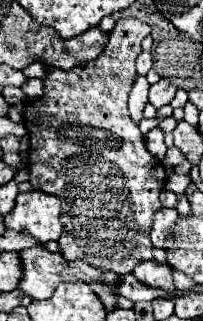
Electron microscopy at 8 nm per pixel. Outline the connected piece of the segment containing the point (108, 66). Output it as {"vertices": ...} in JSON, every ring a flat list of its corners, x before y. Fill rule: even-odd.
{"vertices":[[119,19,115,29,109,33,109,43,101,57,69,71,47,69,47,77,43,79,45,95,25,103,27,111,23,119,29,131,31,185,39,191,57,195,63,203,61,225,65,235,57,241,59,253,67,261,85,259,99,269,111,269,119,275,127,275,137,263,153,259,149,231,153,213,161,209,159,193,167,179,161,161,147,151,143,135,127,111,127,95,137,79,135,59,141,53,141,41,149,33,151,27,139,19],[89,127,105,129,109,133,89,133]]}

